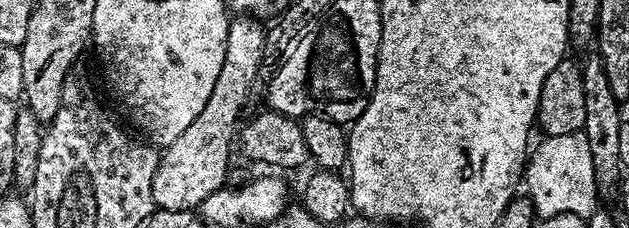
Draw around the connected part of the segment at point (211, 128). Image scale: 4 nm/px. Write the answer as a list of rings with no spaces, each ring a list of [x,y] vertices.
[[[232,19],[227,26],[225,62],[221,66],[221,74],[217,74],[213,94],[209,94],[209,102],[205,102],[205,110],[201,110],[201,114],[197,114],[197,118],[193,118],[193,123],[185,129],[185,134],[181,134],[181,138],[177,138],[162,149],[159,165],[151,179],[151,197],[156,209],[165,212],[189,212],[198,209],[205,202],[205,198],[209,198],[209,194],[213,194],[228,183],[227,159],[231,156],[230,144],[233,144],[233,137],[236,135],[237,125],[240,123],[239,114],[242,112],[243,102],[251,90],[251,83],[254,82],[255,75],[261,72],[265,35],[264,25],[259,25],[262,23],[258,19],[235,19]]]

